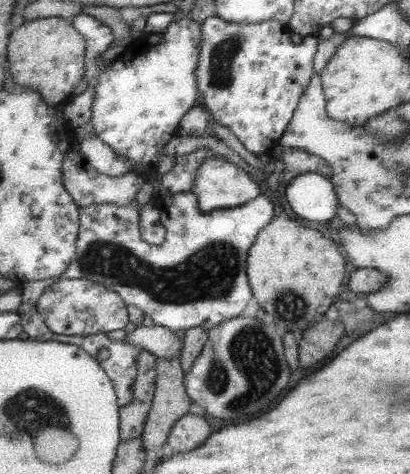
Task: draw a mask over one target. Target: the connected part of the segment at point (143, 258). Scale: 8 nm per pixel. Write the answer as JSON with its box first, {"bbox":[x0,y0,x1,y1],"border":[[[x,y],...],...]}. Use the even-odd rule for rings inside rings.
{"bbox":[17,193,272,407],"border":[[[180,193],[160,202],[167,237],[164,244],[154,245],[144,240],[141,233],[141,208],[136,201],[128,207],[114,204],[94,204],[80,211],[80,232],[76,240],[76,256],[69,269],[56,278],[26,281],[23,285],[23,305],[17,310],[22,317],[28,338],[48,342],[70,342],[88,351],[115,383],[121,407],[136,399],[135,384],[139,375],[137,358],[141,348],[125,340],[110,340],[106,333],[90,336],[58,336],[39,311],[39,300],[44,291],[58,280],[88,281],[92,285],[115,290],[127,304],[141,309],[152,317],[156,325],[175,331],[200,326],[206,331],[227,320],[240,316],[254,293],[248,276],[250,249],[258,235],[272,222],[272,198],[268,193],[236,208],[204,212],[194,193]]]}

